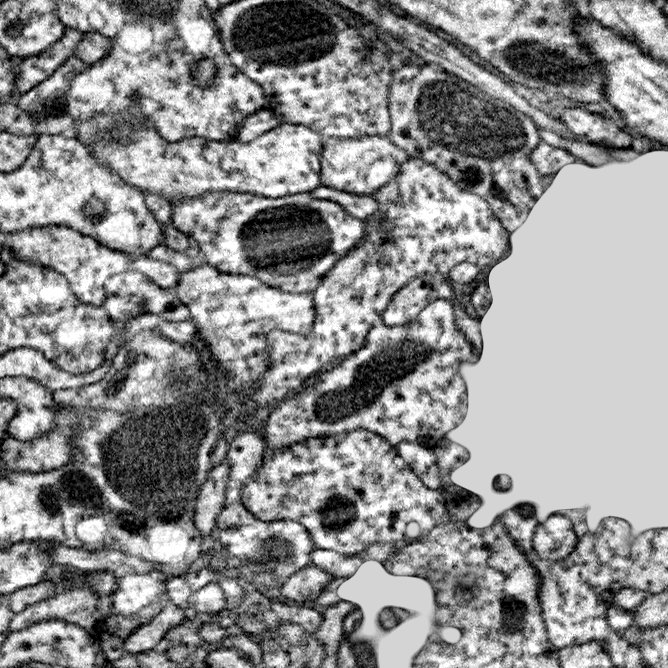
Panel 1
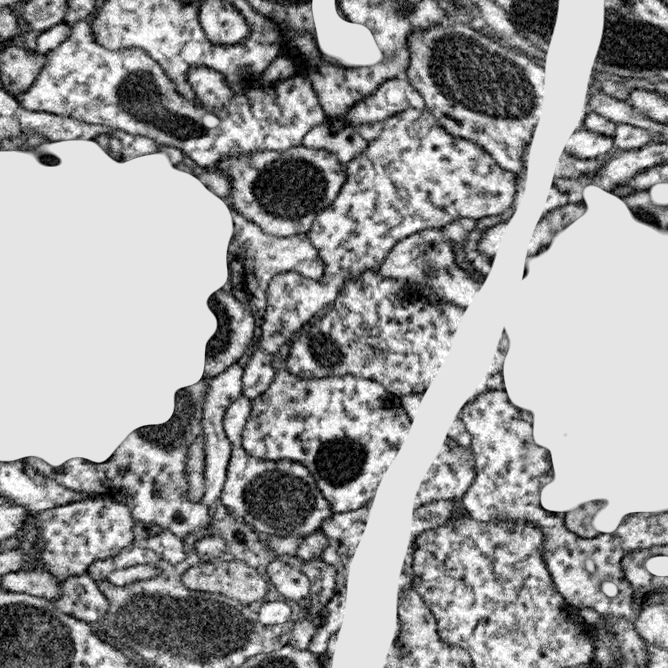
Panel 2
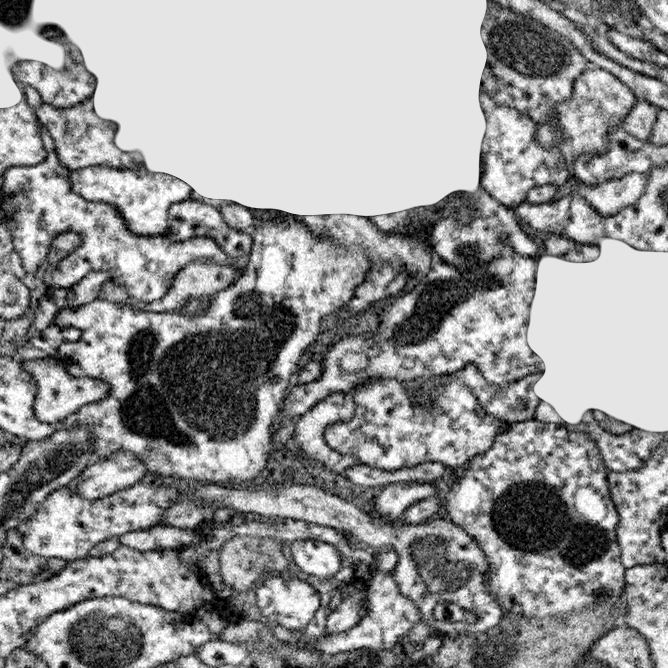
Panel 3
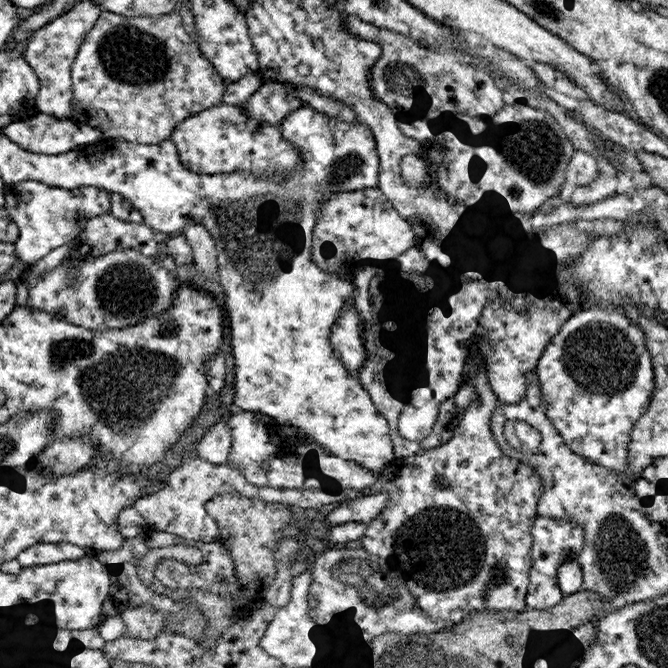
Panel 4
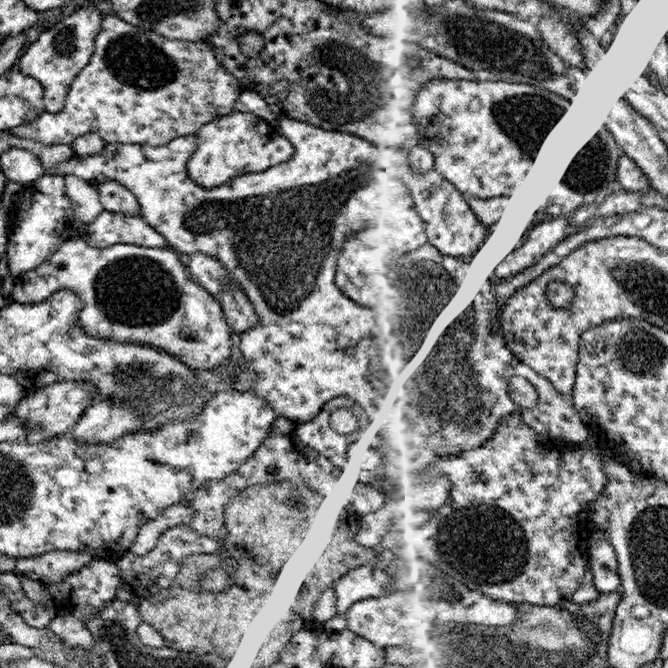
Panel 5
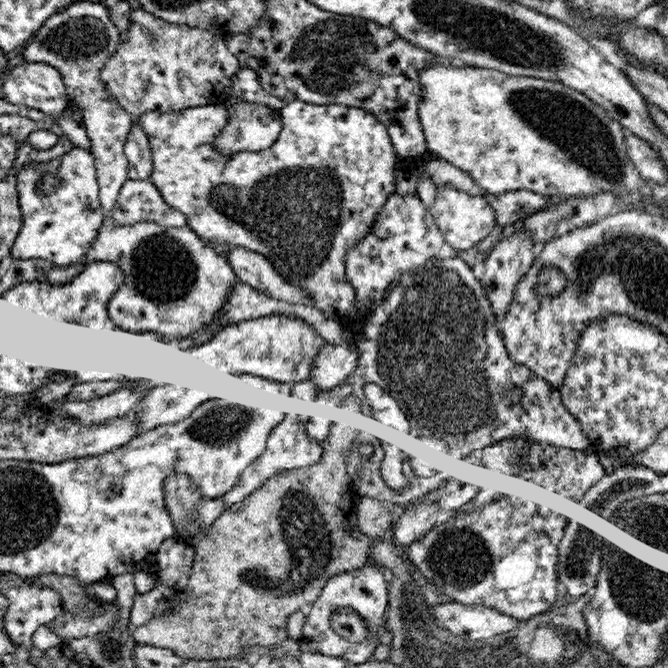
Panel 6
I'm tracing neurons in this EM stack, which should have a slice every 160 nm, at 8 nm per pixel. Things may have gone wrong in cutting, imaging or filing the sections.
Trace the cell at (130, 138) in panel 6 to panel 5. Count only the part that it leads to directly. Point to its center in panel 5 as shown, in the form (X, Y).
(115, 198)

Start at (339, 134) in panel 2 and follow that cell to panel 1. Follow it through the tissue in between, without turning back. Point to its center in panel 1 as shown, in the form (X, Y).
(359, 207)

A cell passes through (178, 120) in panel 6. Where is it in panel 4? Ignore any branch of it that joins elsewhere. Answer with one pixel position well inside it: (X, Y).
(280, 308)

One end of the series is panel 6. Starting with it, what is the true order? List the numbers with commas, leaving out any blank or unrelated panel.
6, 5, 4, 3, 1, 2

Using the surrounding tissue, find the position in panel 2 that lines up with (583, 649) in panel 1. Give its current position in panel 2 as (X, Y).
(600, 616)

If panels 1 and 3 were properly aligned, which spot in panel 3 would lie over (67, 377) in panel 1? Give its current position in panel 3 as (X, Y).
(134, 305)

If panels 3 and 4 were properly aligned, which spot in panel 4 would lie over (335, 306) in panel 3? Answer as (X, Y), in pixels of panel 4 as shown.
(257, 330)

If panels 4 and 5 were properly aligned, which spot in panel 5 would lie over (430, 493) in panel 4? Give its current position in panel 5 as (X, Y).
(471, 488)

